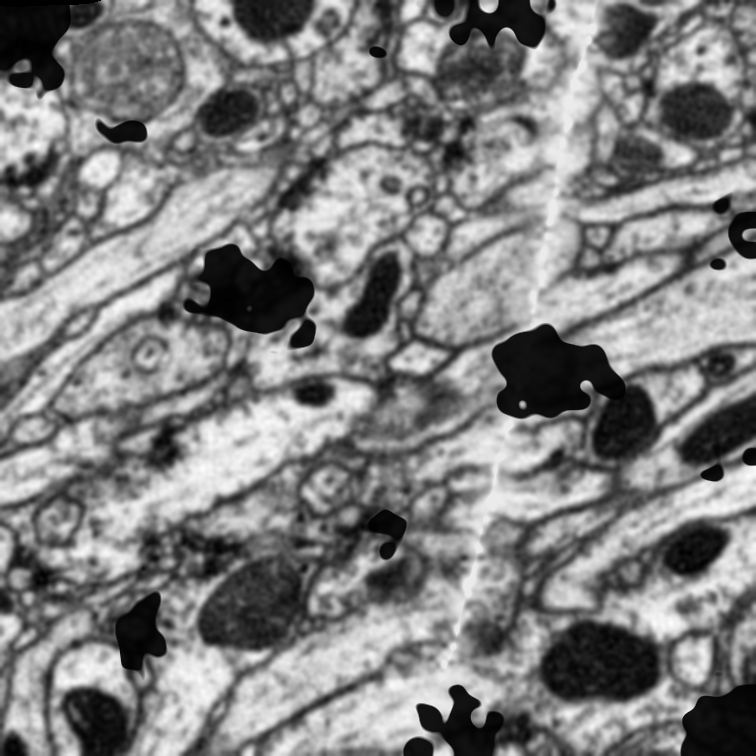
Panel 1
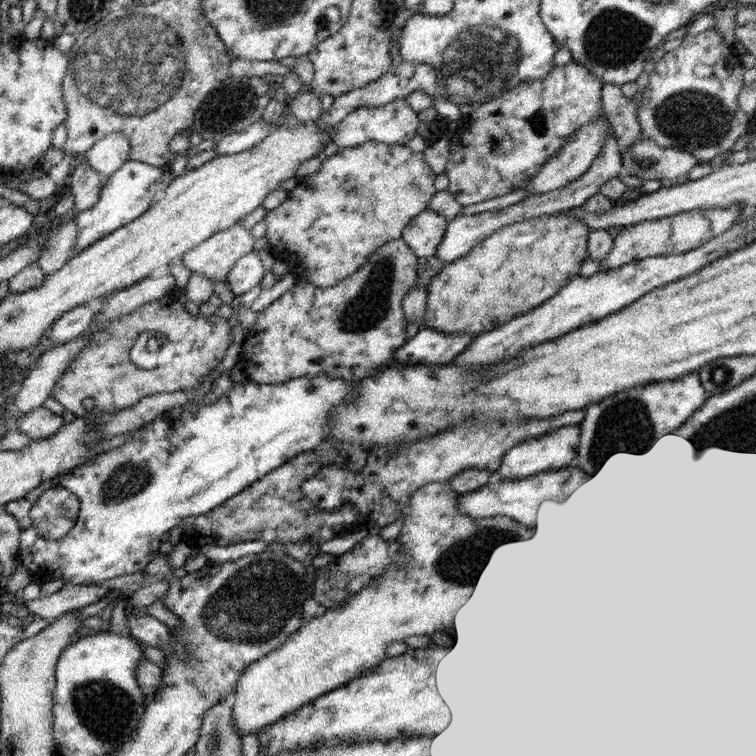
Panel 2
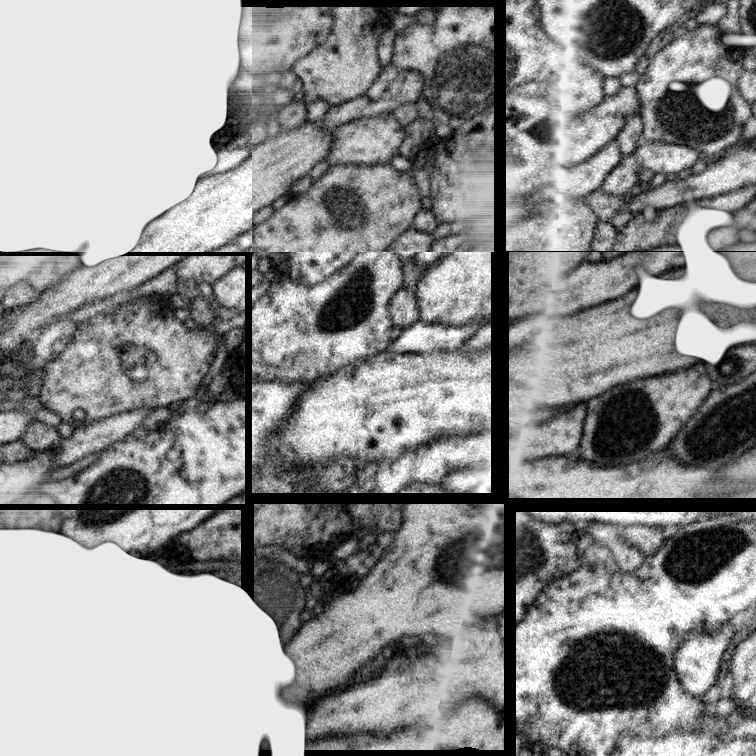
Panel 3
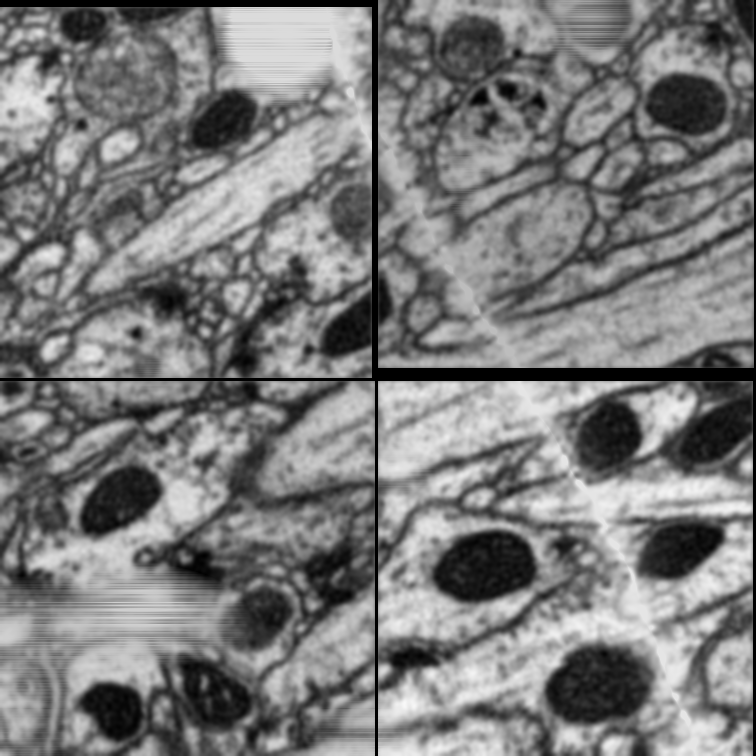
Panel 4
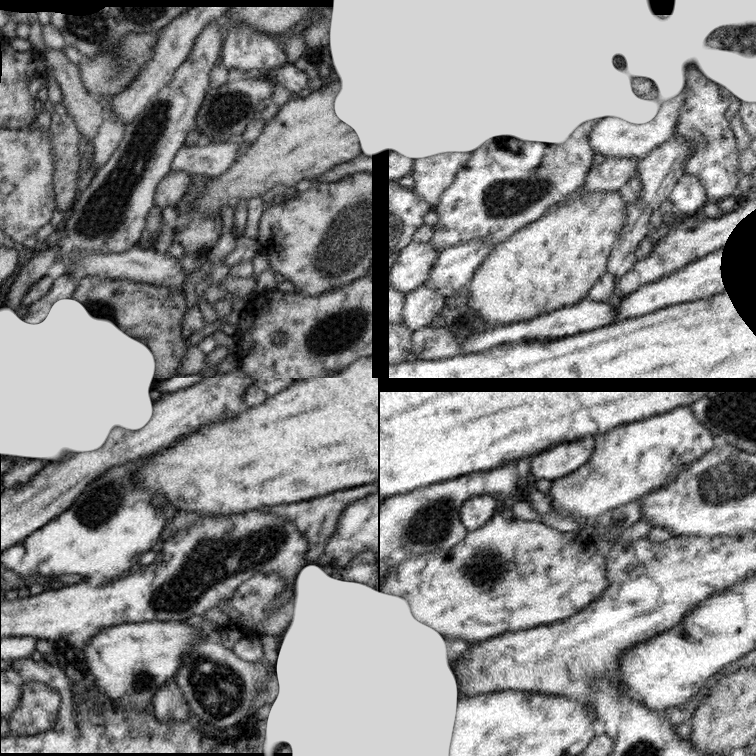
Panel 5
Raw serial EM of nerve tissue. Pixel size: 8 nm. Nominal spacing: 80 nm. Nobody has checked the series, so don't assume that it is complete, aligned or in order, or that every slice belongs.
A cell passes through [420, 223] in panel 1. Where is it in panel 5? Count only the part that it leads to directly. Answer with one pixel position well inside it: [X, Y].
[411, 271]

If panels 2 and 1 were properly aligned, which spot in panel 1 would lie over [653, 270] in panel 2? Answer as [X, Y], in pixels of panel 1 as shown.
[655, 264]

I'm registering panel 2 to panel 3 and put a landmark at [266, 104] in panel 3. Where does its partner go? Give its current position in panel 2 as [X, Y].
[278, 90]

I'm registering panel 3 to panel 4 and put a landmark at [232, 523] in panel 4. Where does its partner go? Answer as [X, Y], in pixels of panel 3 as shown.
[219, 525]

